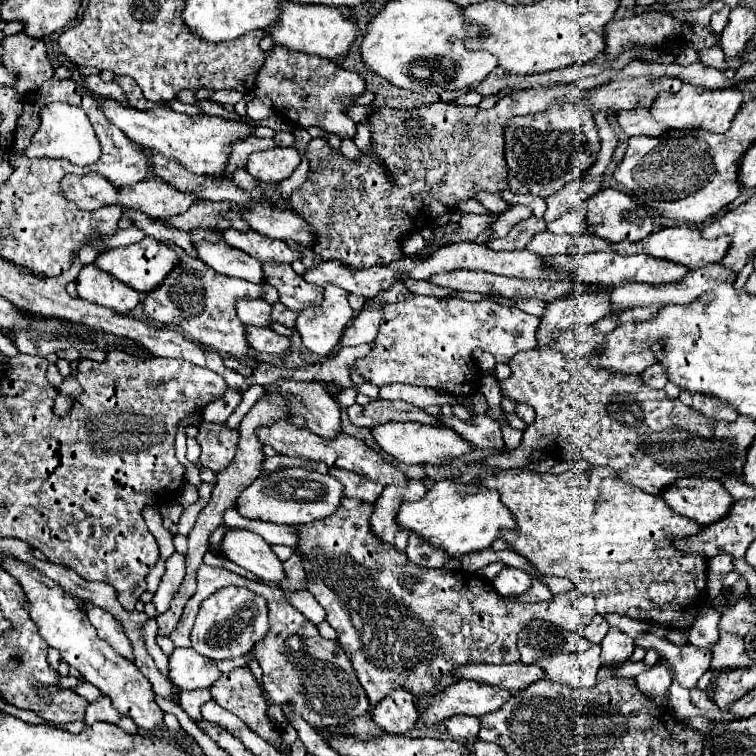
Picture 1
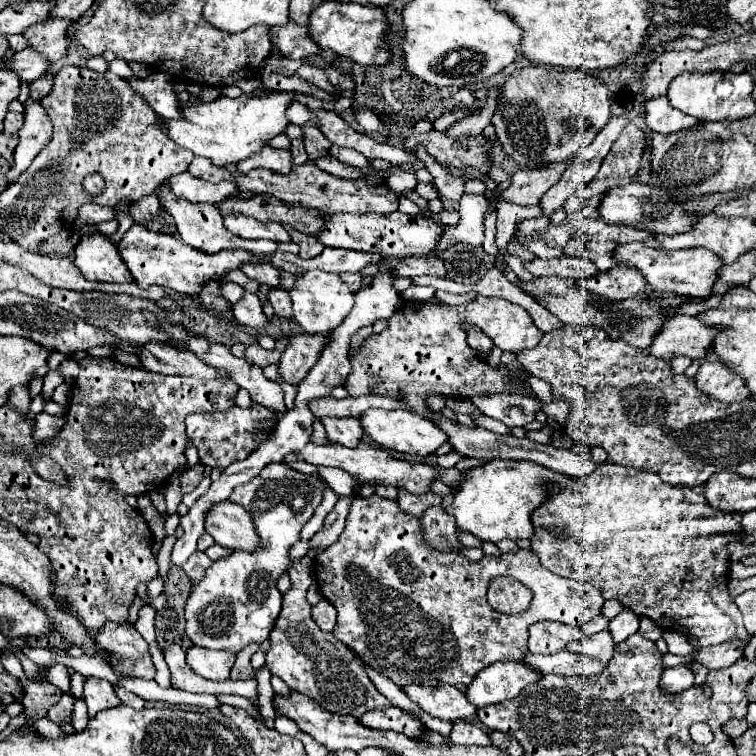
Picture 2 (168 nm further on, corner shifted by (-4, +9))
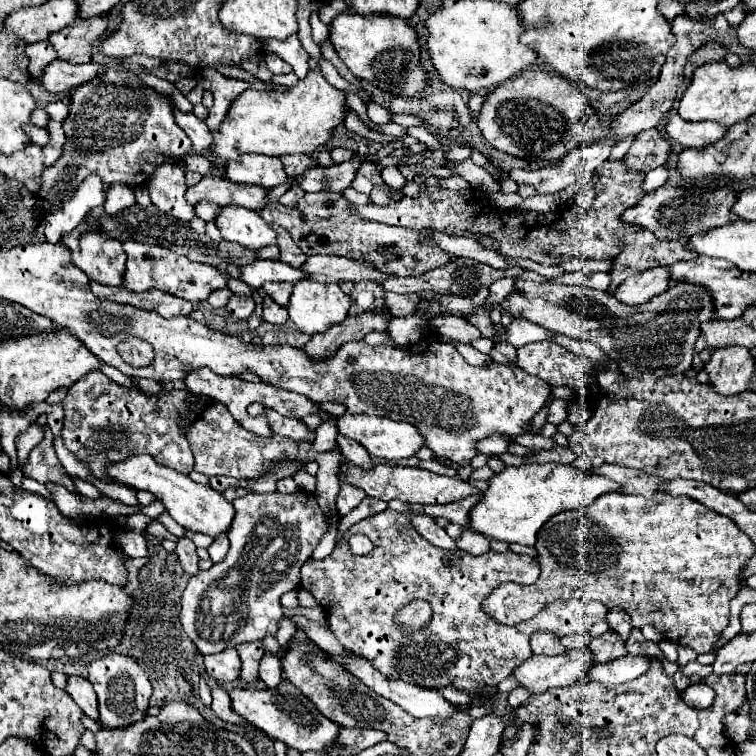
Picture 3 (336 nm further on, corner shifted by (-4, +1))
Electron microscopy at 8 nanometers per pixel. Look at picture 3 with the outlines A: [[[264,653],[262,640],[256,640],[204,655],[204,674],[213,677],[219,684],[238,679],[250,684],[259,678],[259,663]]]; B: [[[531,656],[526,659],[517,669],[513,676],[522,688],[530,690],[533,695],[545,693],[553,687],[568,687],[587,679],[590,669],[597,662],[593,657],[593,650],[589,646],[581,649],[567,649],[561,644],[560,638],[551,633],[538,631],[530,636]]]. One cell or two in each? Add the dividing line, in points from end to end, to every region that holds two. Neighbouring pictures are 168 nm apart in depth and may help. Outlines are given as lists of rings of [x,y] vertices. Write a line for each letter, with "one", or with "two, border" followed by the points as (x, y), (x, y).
A: two, border (236, 648), (235, 651), (240, 660), (239, 678)
B: two, border (566, 650), (555, 655), (531, 654)

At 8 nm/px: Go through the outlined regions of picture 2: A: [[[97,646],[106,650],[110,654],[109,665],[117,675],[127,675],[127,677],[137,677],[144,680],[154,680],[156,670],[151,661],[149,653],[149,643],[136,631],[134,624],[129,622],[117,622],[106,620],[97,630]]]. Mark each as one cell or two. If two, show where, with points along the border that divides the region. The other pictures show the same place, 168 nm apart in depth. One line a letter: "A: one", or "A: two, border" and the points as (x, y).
A: one

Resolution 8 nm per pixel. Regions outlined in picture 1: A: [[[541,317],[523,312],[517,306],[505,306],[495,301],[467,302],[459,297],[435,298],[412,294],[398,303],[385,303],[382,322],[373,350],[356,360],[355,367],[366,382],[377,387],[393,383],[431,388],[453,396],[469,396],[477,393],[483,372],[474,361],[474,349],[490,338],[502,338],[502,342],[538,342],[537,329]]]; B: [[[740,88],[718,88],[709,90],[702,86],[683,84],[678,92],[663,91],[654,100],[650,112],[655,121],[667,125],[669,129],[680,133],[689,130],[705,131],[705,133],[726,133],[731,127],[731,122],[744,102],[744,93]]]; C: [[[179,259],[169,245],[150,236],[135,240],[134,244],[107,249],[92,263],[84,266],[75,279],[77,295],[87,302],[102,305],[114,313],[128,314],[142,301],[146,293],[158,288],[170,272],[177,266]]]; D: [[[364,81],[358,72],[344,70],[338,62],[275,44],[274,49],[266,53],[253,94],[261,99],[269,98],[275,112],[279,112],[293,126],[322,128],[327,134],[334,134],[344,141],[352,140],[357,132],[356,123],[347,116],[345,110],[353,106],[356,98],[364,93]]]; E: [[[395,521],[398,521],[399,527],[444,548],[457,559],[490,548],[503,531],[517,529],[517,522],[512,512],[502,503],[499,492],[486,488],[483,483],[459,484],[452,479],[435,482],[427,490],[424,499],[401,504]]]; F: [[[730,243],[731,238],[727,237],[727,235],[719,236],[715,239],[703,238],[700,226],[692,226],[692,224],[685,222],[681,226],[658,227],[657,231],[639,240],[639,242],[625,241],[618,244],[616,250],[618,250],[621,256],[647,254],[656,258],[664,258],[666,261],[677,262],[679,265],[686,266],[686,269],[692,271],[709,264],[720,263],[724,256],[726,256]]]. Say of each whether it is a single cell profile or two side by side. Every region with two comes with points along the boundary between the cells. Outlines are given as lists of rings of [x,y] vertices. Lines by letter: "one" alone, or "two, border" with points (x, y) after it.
A: one
B: one
C: two, border (93, 262), (100, 269), (111, 273), (118, 280), (136, 289), (142, 296)
D: one
E: one
F: one

